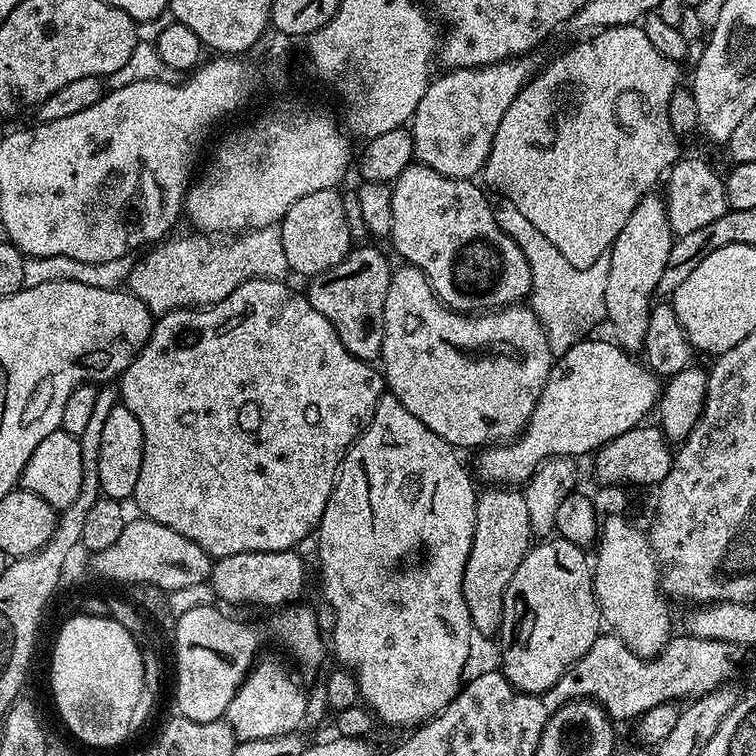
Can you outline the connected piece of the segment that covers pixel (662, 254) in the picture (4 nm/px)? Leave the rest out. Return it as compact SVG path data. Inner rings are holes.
M649 194L641 197L634 206L606 257L606 324L612 327L611 339L625 352L640 354L644 351L648 314L654 307L658 278L662 278L662 270L666 270L666 258L670 258L673 239L663 195Z

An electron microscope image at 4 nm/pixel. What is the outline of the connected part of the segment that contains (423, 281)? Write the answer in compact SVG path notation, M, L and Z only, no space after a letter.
M400 266L393 271L378 357L387 391L453 448L480 450L515 440L534 414L553 363L548 334L531 307L519 303L479 314L455 312L436 297L422 270Z

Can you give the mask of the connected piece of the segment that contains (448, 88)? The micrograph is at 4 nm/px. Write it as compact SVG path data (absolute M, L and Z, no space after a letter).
M525 54L515 60L497 60L494 64L484 64L480 68L453 68L445 71L445 76L437 75L422 94L421 101L410 119L415 163L425 164L430 170L455 180L472 180L479 177L492 149L498 122L502 122L502 114L510 110L510 102L514 102L514 98L537 71L538 63L536 64L534 57L535 55Z

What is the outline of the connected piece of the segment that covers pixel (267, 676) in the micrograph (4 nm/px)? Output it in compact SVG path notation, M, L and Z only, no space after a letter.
M262 660L249 671L248 677L244 679L223 714L223 719L231 726L237 741L274 738L301 731L300 723L306 709L307 691L303 687L300 689L299 682L278 661Z

